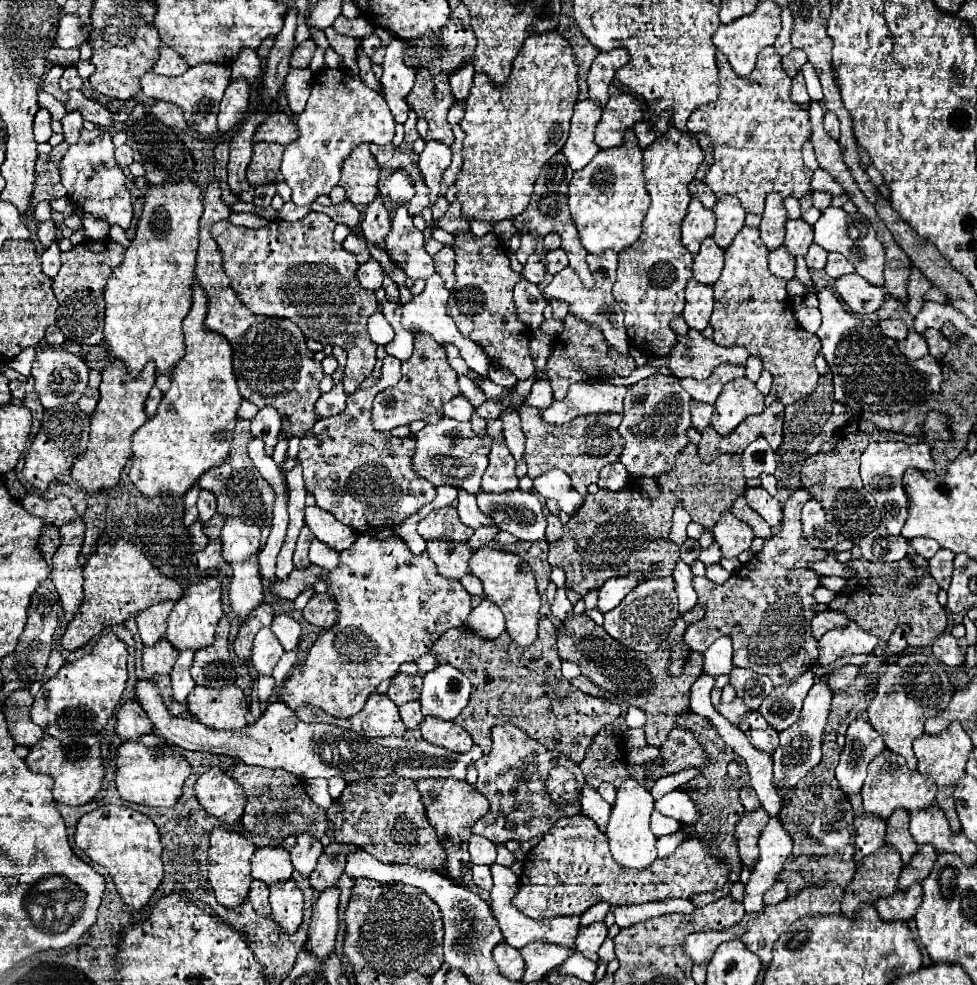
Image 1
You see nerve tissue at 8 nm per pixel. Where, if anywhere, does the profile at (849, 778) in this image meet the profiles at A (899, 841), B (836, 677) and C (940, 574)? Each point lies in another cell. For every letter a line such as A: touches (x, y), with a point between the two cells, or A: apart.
A: apart
B: apart
C: apart

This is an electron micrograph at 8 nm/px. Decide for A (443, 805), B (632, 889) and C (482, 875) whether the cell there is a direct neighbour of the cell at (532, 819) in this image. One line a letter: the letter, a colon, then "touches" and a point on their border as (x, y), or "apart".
A: touches (486, 811)
B: touches (556, 821)
C: apart

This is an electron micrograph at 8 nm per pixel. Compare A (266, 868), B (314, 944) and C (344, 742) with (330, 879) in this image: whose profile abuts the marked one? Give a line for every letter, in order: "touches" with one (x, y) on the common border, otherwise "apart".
A: apart
B: touches (326, 889)
C: apart

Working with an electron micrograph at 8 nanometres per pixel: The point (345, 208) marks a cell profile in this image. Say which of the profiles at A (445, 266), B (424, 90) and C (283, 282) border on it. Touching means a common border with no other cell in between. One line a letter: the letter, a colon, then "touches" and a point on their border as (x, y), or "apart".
A: apart
B: apart
C: touches (324, 214)

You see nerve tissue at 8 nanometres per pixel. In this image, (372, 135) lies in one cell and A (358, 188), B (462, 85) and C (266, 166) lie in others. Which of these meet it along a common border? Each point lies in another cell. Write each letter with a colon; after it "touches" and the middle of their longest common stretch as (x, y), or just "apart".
A: touches (348, 157)
B: apart
C: touches (281, 158)

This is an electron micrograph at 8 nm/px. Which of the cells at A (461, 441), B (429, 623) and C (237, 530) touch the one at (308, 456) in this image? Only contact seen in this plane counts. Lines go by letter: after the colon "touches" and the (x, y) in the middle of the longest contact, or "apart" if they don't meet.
A: touches (415, 470)
B: touches (367, 533)
C: apart

